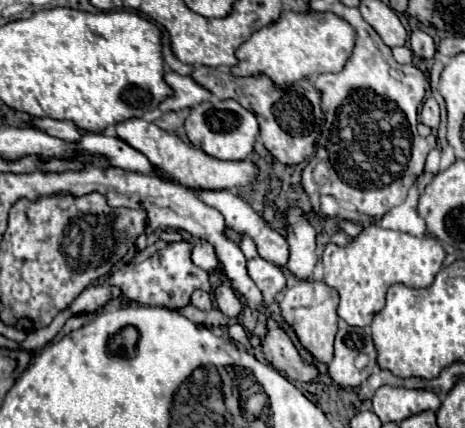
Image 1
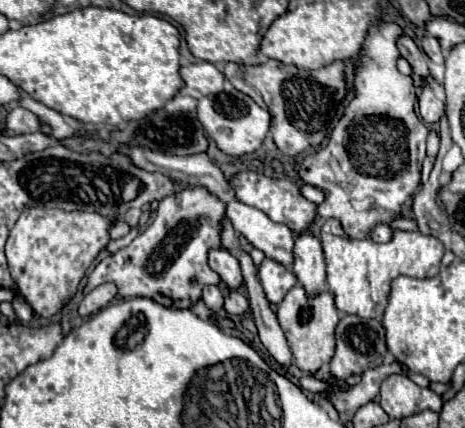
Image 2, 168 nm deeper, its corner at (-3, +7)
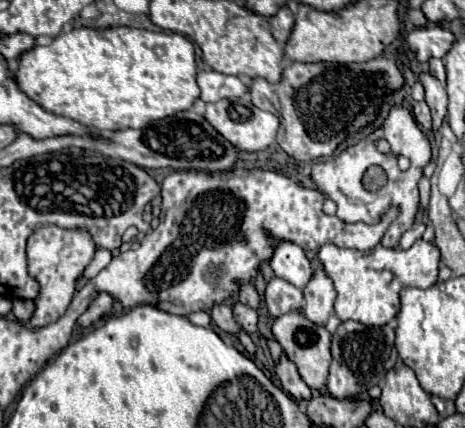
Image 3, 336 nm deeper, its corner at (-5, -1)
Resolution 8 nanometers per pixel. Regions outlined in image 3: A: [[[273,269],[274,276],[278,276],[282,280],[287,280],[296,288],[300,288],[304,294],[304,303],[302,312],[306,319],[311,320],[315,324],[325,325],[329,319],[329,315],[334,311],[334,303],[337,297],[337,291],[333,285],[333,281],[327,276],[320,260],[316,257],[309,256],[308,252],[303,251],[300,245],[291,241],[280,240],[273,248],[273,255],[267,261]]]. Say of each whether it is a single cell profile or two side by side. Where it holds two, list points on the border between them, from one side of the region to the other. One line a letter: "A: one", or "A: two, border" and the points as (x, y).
A: two, border (310, 258), (311, 275), (301, 288)

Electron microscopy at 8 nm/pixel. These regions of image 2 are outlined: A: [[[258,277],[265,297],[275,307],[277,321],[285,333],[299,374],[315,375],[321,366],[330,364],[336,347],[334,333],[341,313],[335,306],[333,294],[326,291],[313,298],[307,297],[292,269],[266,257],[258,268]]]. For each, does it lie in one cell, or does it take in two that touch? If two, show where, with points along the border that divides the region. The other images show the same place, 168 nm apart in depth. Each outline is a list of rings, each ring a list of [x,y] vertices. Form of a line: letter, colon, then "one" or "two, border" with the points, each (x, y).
A: two, border (297, 285), (284, 296), (274, 306)

